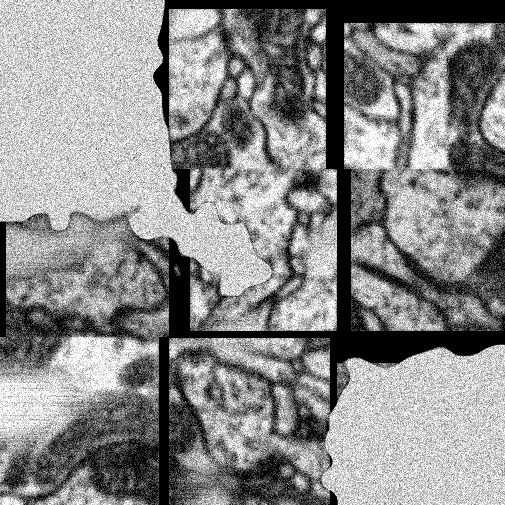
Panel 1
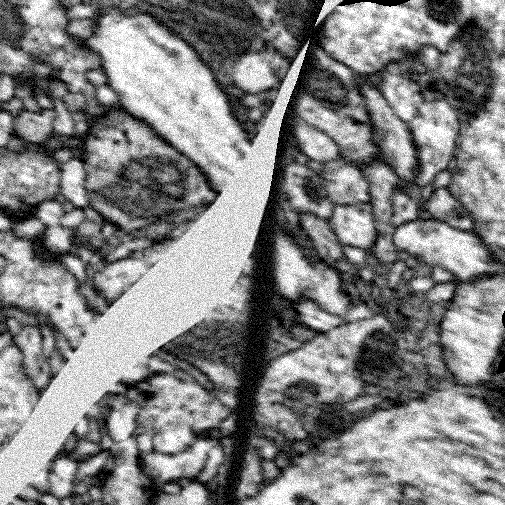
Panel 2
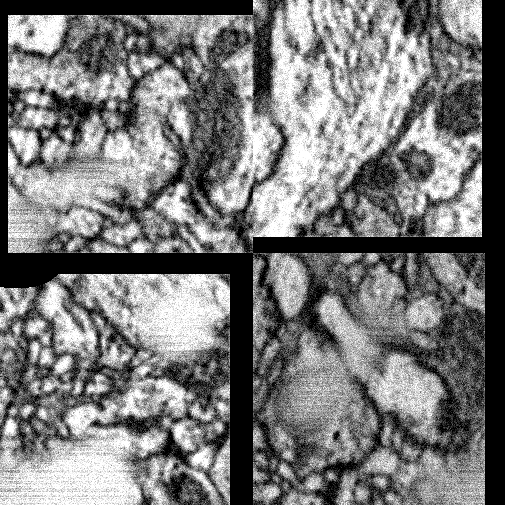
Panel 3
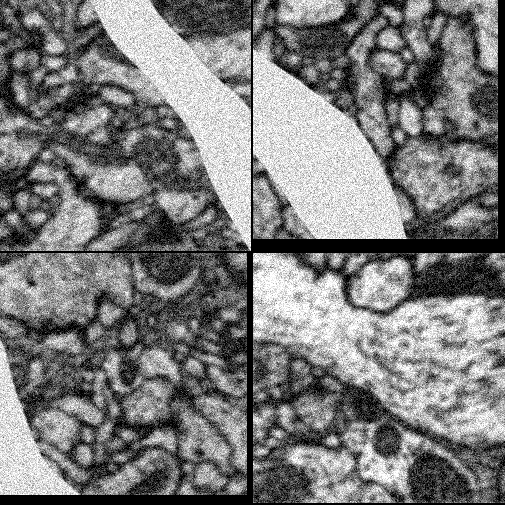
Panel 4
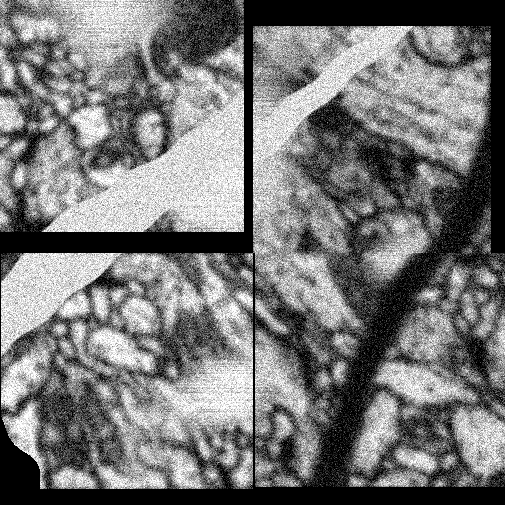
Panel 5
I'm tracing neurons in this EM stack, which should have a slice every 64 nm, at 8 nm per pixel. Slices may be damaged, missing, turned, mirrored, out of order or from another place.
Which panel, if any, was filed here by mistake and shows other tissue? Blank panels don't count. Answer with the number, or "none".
1

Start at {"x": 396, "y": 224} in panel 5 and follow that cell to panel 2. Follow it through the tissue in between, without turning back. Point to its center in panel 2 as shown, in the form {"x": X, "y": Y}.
{"x": 172, "y": 410}

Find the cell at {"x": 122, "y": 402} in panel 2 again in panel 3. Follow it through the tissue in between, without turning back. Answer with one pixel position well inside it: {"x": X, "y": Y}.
{"x": 113, "y": 194}

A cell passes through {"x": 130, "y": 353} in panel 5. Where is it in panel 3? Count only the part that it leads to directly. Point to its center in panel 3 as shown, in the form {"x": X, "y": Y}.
{"x": 424, "y": 314}

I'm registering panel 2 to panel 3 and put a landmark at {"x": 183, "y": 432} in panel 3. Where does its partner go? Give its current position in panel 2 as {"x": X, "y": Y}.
{"x": 401, "y": 105}

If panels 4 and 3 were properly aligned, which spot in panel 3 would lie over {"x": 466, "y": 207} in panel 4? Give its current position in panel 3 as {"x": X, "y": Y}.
{"x": 168, "y": 125}

